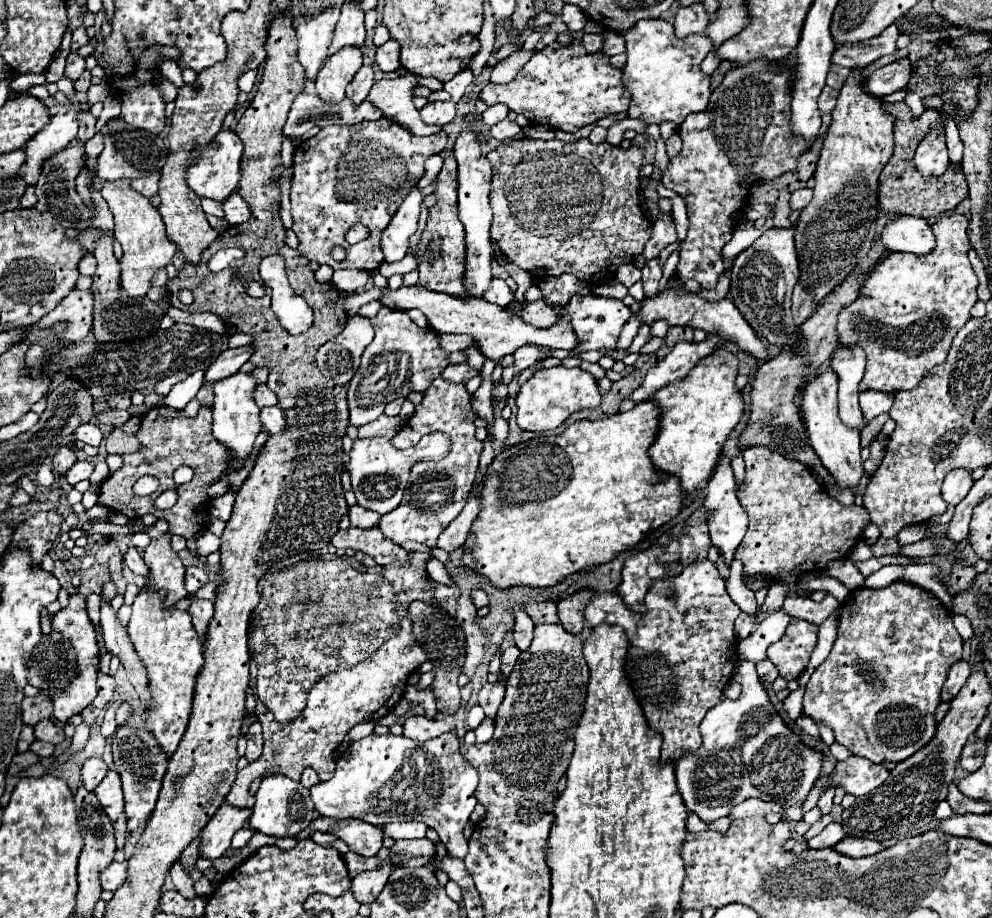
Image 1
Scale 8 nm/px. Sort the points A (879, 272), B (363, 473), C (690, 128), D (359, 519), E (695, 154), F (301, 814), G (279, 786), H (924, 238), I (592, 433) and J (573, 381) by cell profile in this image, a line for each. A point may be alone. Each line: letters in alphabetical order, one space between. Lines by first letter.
A
B
C E
D
F G
H
I
J

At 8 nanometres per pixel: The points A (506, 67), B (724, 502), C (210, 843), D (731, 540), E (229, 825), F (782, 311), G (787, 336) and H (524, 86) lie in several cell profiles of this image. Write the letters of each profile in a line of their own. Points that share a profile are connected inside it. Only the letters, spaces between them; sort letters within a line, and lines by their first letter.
A
B D
C E
F G
H

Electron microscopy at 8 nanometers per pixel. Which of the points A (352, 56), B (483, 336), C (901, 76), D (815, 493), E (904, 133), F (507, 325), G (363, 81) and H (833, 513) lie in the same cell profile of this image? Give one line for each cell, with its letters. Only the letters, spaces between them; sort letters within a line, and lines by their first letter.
A
B F
C
D H
E
G

